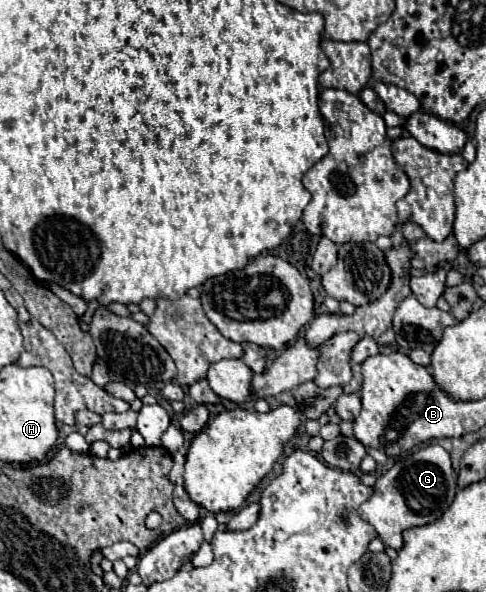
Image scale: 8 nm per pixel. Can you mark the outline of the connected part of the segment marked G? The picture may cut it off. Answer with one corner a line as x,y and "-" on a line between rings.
431,444
399,458
391,470
381,474
373,486
373,494
357,508
357,512
365,522
371,522
387,548
399,550
403,546
403,530
435,522
451,506
455,492
457,474
451,468
449,454
445,448

